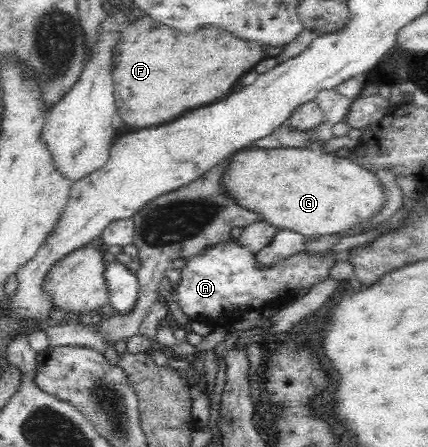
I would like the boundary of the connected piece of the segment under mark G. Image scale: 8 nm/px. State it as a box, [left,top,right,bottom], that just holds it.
[222,148,385,235]

